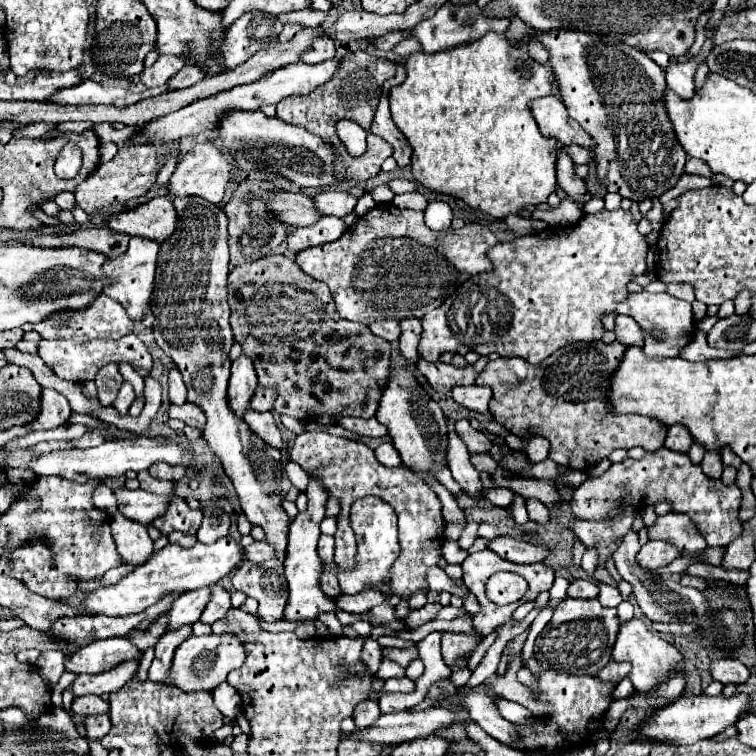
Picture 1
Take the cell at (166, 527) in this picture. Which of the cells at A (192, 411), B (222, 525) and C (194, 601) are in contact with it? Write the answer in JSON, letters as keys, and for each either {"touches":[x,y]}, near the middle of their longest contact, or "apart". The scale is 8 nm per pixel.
{"A":"apart","B":{"touches":[201,522]},"C":"apart"}

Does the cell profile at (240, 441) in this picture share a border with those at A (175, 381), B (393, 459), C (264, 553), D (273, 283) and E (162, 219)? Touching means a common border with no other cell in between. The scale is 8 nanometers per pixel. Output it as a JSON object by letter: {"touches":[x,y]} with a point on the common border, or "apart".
{"A":{"touches":[183,381]},"B":"apart","C":{"touches":[265,560]},"D":{"touches":[229,307]},"E":{"touches":[176,222]}}

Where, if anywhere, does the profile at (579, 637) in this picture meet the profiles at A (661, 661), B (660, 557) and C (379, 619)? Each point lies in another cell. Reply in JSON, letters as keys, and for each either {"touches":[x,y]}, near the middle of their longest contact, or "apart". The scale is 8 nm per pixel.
{"A":{"touches":[615,641]},"B":"apart","C":"apart"}

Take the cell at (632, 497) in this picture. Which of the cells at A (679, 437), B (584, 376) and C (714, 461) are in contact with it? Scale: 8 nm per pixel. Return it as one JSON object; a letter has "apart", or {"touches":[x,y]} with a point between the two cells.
{"A":{"touches":[675,451]},"B":{"touches":[656,449]},"C":{"touches":[706,475]}}

